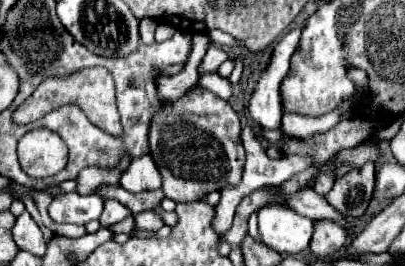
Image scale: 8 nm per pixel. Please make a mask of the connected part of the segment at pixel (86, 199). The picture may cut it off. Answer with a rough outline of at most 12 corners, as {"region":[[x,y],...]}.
{"region":[[77,192],[55,198],[53,222],[87,224],[103,212],[103,200]]}

